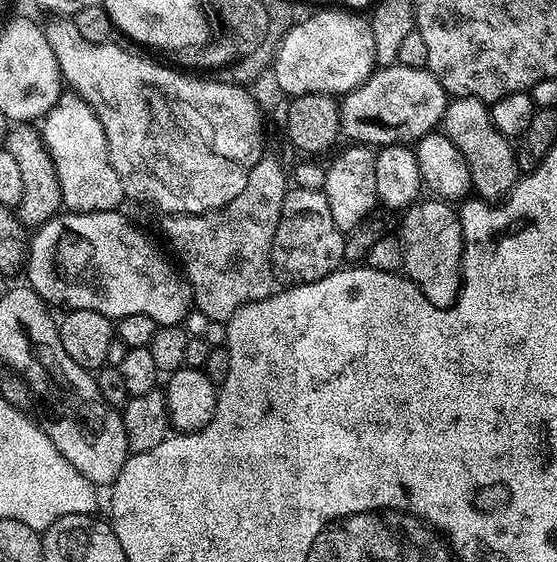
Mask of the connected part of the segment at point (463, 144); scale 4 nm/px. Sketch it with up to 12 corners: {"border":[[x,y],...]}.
{"border":[[475,98],[450,99],[443,131],[472,191],[500,202],[519,179],[510,137]]}

